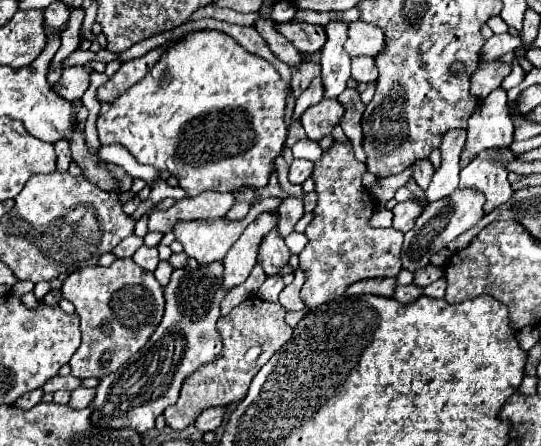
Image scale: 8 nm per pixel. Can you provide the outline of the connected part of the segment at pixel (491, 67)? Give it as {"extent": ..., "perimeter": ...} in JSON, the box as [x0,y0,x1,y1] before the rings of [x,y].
{"extent":[471,60,511,98],"perimeter":[[[499,60],[479,62],[471,72],[471,94],[475,98],[487,98],[495,88],[501,86],[503,78],[511,72],[511,64],[503,64]]]}

